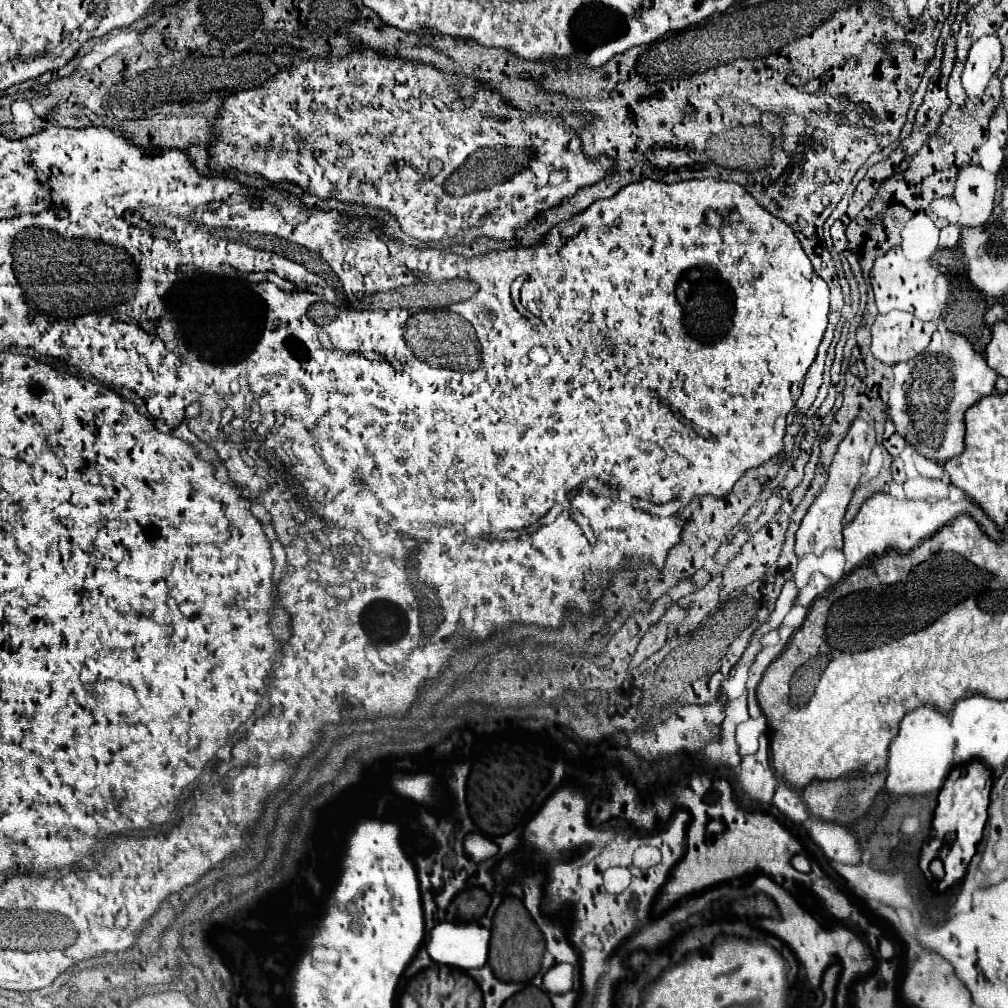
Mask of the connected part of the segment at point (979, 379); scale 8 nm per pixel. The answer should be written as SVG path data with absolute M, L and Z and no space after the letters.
M949 330L939 332L927 350L917 354L917 358L907 364L911 374L903 384L903 390L907 398L905 412L909 422L903 436L921 456L933 462L947 462L965 450L963 414L995 390L997 372L989 370L985 358L969 346L967 338L961 338L961 334L953 334Z

